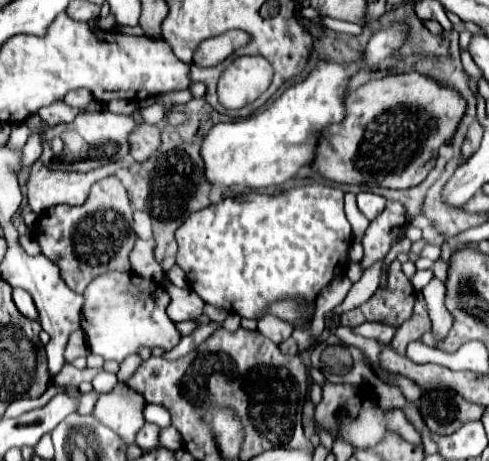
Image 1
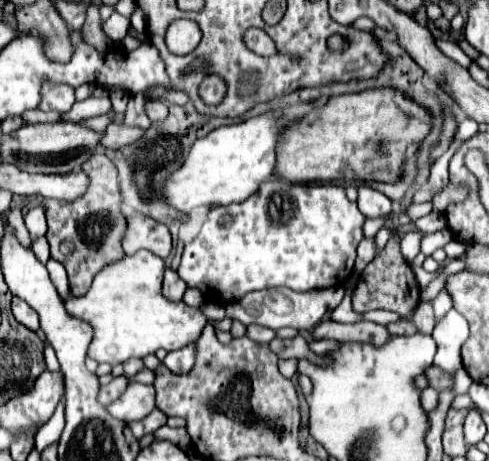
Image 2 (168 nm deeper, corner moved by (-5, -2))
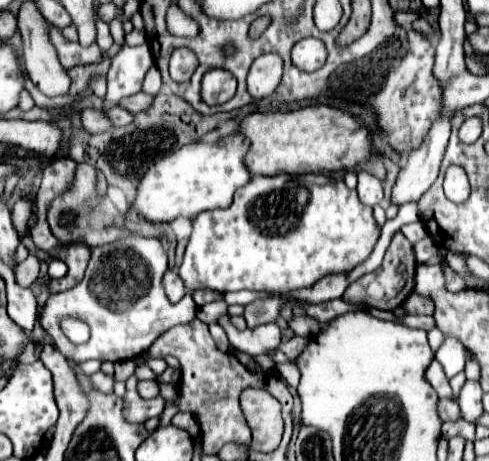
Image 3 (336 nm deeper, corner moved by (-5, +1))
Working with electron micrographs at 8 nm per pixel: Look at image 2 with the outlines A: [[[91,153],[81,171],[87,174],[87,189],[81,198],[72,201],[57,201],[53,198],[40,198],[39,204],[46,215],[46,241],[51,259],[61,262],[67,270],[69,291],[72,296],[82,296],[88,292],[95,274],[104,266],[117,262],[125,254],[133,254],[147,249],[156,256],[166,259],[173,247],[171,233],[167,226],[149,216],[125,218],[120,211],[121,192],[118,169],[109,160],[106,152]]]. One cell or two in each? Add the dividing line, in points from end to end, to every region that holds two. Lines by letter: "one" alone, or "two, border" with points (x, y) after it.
A: two, border (125, 218), (125, 231), (120, 240), (121, 248), (125, 253)

